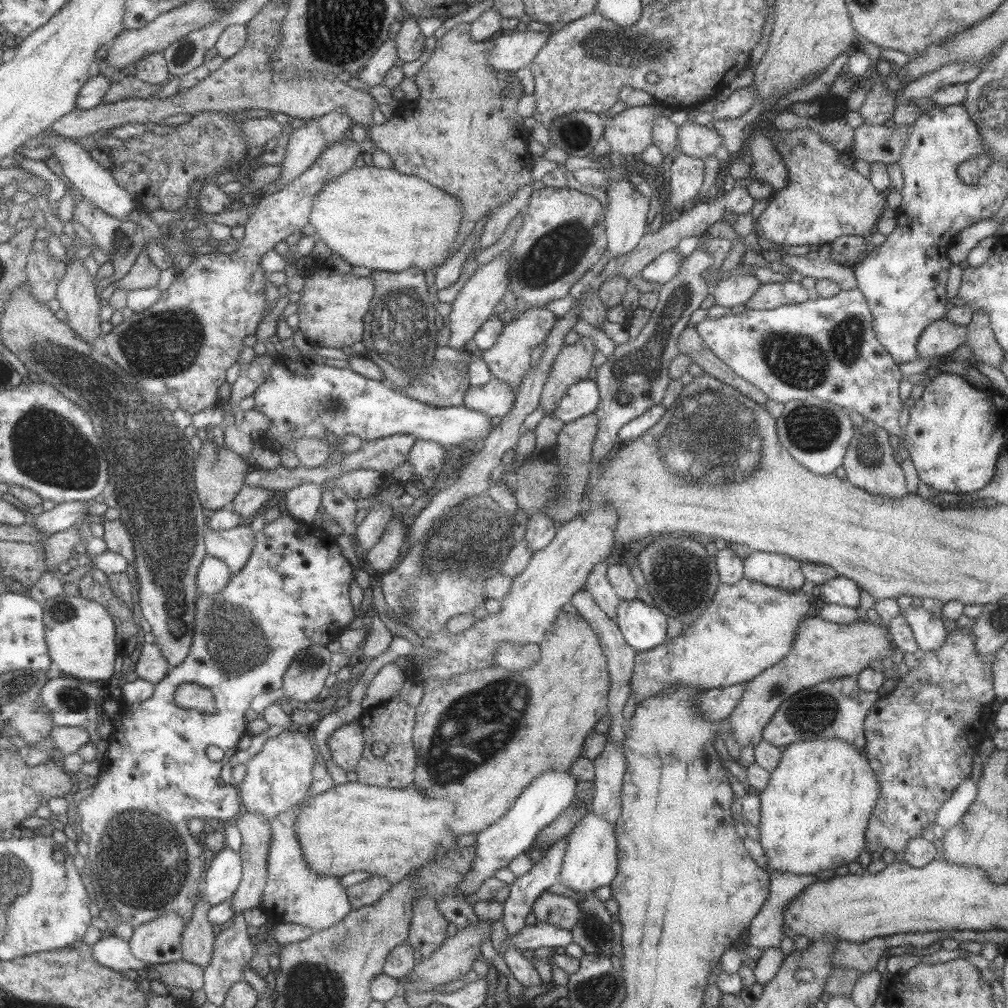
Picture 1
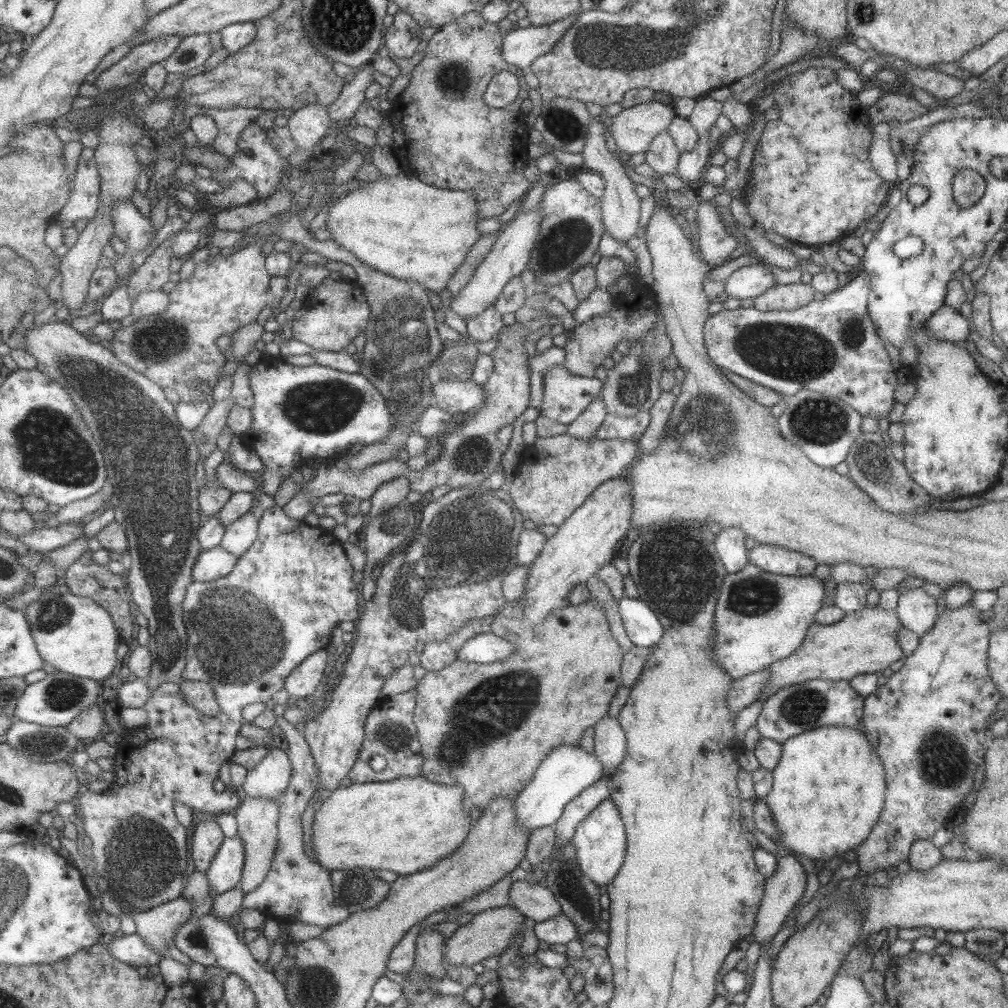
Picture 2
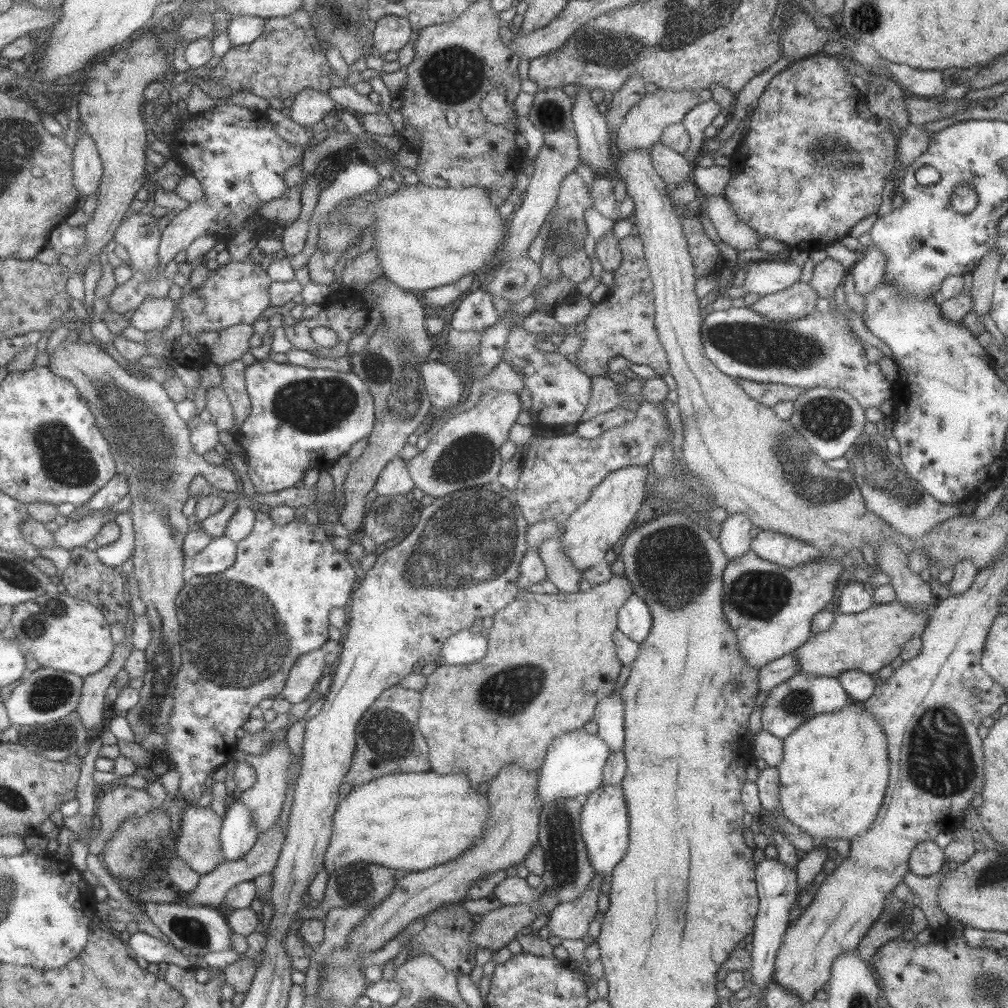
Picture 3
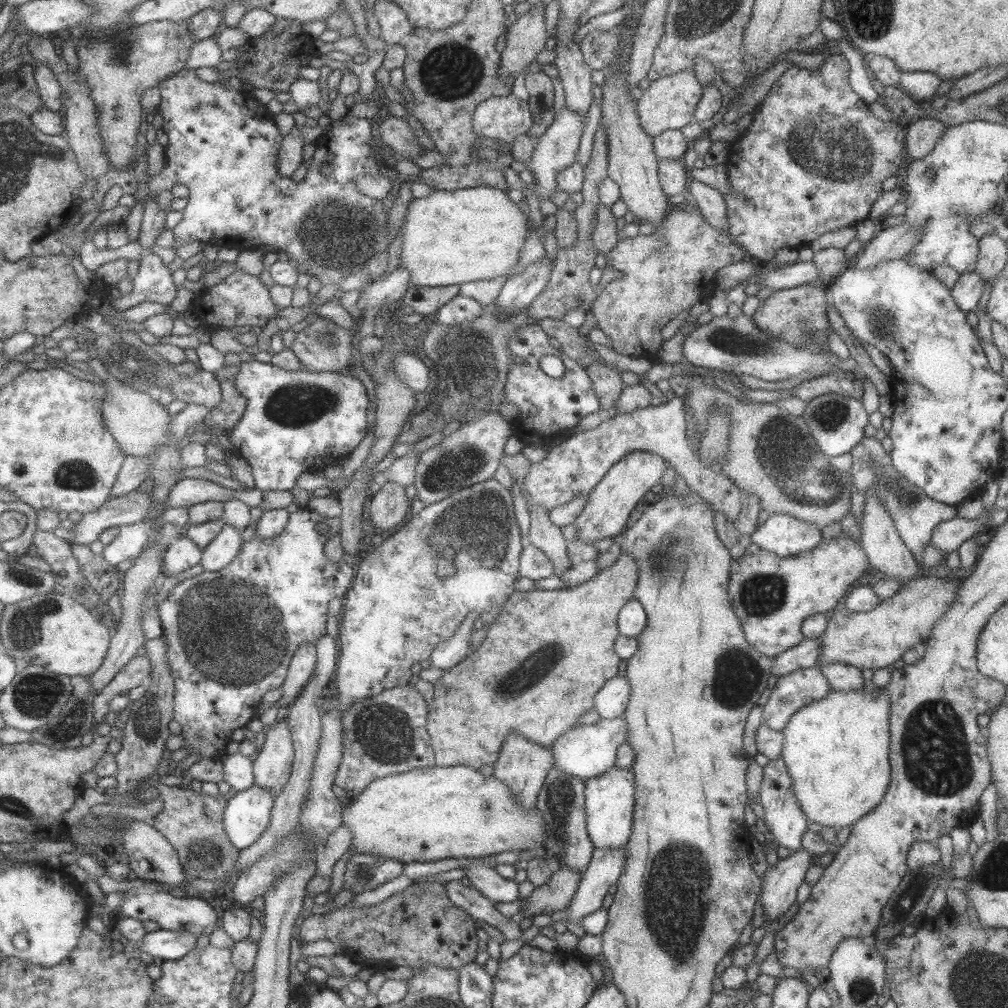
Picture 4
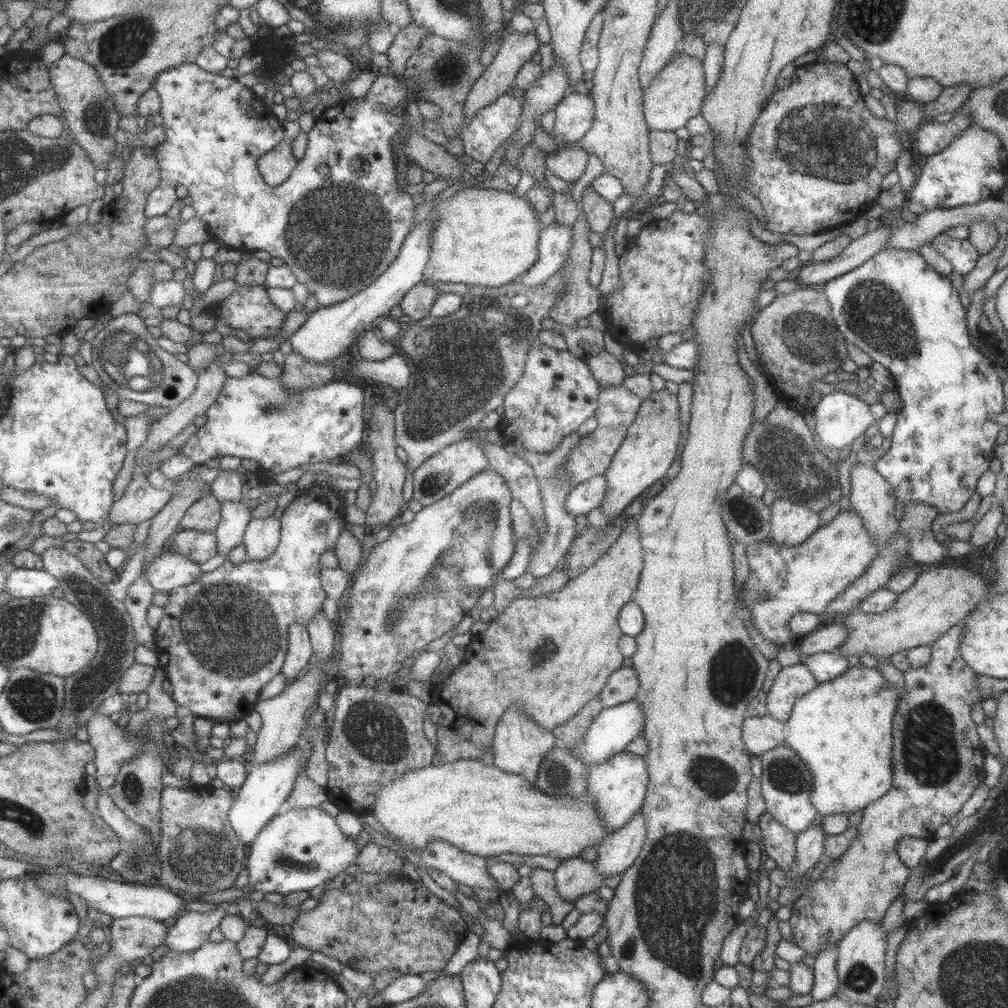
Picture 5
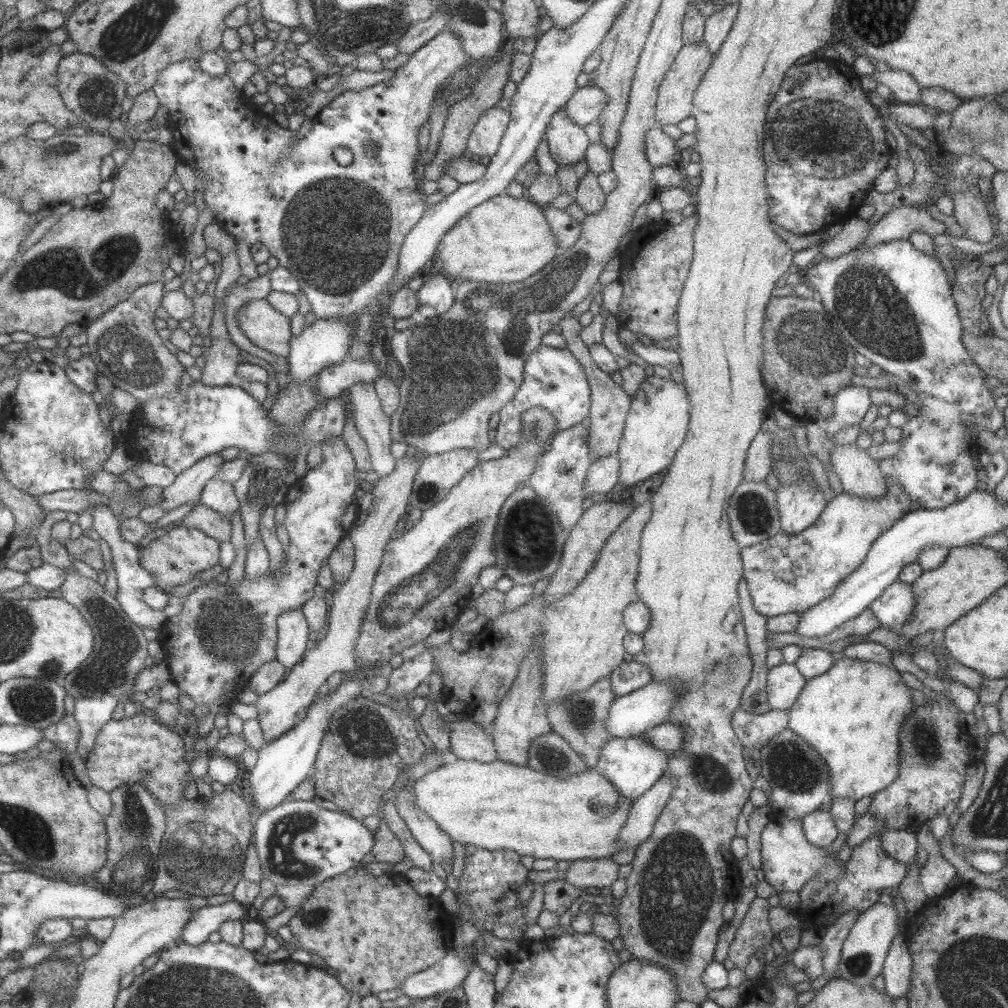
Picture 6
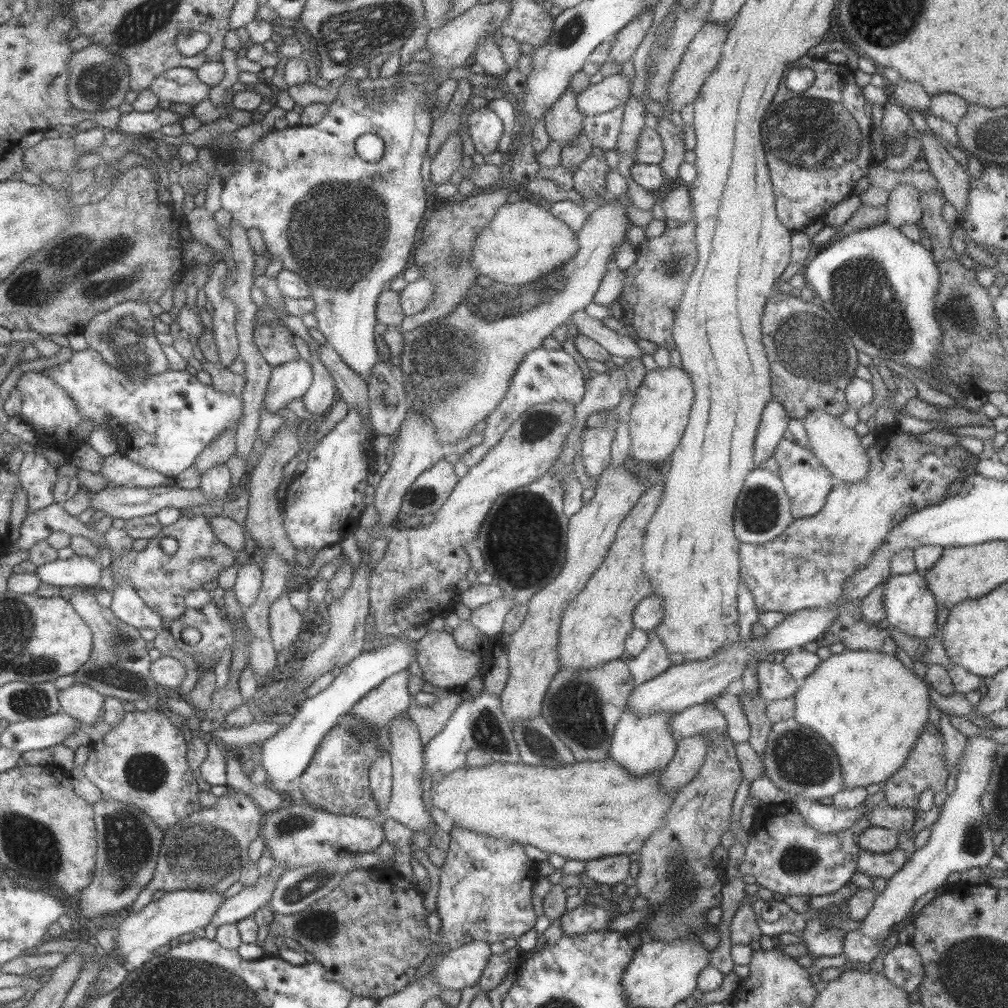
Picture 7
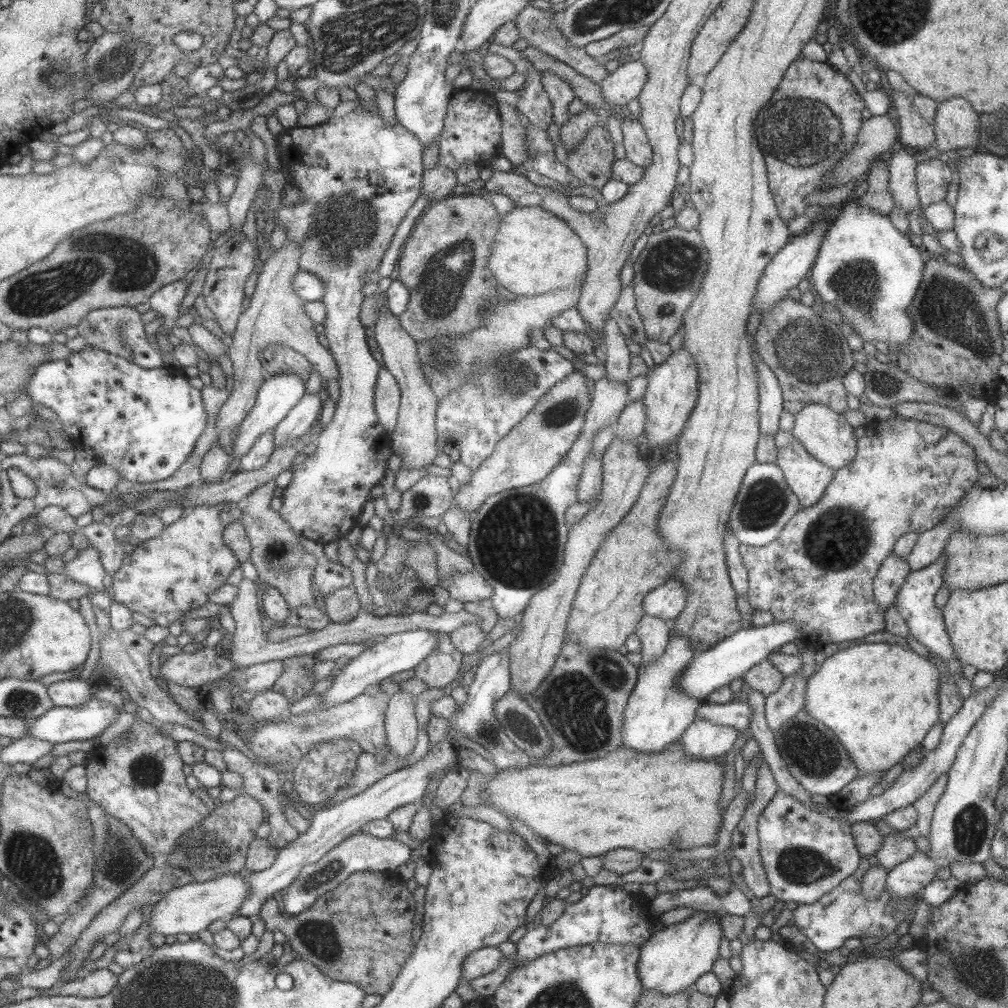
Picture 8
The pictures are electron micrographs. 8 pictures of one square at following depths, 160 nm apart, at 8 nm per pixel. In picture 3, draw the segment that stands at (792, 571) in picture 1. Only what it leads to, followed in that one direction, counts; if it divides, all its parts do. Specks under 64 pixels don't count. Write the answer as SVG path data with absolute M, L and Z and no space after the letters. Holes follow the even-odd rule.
M762 530L751 539L750 550L763 560L792 567L820 559L822 554L811 544L774 530Z

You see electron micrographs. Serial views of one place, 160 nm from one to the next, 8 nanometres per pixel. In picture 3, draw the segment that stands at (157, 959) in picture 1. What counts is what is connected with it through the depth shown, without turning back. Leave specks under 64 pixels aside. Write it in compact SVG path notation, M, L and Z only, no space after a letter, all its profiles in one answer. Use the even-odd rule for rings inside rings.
M275 822L275 826L271 826L271 830L265 830L261 836L258 836L249 852L241 855L241 858L223 861L209 872L201 874L197 887L189 894L180 894L176 903L183 904L183 906L209 906L216 908L225 899L226 893L239 882L253 881L255 876L269 874L277 864L283 843L284 835L281 832L281 826L279 826L279 822Z

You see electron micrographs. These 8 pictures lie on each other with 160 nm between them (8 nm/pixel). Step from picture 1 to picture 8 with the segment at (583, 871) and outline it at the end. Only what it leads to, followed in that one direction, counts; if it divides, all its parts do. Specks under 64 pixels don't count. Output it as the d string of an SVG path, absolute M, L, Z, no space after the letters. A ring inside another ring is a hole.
M670 632L665 650L654 661L636 668L636 683L623 713L622 746L641 754L657 754L677 742L696 719L696 710L702 701L682 691L678 687L678 678L697 652L689 637Z

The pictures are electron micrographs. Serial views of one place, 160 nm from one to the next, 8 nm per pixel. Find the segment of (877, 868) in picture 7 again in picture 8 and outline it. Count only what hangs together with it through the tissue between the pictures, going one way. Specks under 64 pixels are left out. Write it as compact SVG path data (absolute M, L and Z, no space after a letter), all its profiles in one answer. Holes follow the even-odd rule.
M893 833L882 837L881 846L874 853L877 862L888 871L918 851L919 846L915 844L914 839Z

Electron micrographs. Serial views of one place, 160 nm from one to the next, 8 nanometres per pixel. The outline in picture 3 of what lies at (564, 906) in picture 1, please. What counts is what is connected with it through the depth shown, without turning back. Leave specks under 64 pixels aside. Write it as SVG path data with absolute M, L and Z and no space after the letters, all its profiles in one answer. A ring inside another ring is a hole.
M515 876L506 877L499 882L490 895L504 905L518 905L519 903L538 903L539 888L531 888L523 878Z

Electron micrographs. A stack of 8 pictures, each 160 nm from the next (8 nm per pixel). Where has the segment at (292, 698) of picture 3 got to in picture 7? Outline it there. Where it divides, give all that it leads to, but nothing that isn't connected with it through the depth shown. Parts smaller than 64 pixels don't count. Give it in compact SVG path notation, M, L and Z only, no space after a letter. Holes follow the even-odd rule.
M287 593L279 595L268 608L268 625L272 645L276 651L293 651L297 634L308 626L302 614L291 606Z

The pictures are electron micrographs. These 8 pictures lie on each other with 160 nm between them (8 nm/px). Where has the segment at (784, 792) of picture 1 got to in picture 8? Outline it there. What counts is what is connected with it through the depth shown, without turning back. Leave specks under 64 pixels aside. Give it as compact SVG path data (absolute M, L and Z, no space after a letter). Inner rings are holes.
M887 642L858 643L825 657L819 669L806 679L805 709L813 718L821 721L841 742L851 762L857 768L857 776L885 772L915 748L920 746L927 730L938 721L938 692L940 677L931 661L911 650L908 645Z

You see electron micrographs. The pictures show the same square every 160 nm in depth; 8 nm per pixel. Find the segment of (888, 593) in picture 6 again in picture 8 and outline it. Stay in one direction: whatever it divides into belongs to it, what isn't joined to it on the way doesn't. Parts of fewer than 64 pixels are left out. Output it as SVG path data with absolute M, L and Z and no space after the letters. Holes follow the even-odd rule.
M941 553L939 558L931 564L919 570L909 570L903 584L900 586L893 606L908 626L908 632L919 641L923 648L932 654L939 656L942 660L956 658L952 644L950 643L941 611L933 605L933 595L937 589L944 584L943 573L945 570L945 554Z

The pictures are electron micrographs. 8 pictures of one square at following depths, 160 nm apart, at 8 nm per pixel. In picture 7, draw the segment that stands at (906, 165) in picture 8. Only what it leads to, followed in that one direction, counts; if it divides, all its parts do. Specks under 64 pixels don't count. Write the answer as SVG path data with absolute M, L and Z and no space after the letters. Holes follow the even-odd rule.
M897 183L894 189L888 192L885 223L889 223L896 229L904 224L919 223L922 215L919 197L920 192L913 186Z

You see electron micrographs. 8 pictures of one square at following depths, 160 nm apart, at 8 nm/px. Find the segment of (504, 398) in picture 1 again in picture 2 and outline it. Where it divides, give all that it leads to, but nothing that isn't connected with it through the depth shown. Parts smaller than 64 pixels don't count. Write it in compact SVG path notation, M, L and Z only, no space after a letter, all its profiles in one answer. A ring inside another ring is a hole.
M439 379L430 388L435 396L437 409L451 415L471 412L483 404L484 392L476 382L453 379Z

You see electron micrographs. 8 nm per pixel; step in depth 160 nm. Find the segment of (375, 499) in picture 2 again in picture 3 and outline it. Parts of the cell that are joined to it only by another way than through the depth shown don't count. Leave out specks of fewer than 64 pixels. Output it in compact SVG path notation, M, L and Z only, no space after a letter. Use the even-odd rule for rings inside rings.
M397 456L392 458L383 467L377 477L373 490L378 496L388 497L391 495L405 495L413 490L414 484L410 477L405 460Z

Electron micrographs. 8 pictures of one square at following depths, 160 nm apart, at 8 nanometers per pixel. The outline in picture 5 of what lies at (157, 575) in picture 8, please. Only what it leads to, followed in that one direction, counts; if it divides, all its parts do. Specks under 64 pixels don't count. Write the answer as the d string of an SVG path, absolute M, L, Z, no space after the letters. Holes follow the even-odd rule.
M189 529L177 530L167 542L164 553L183 555L197 565L203 564L217 553L215 533Z

